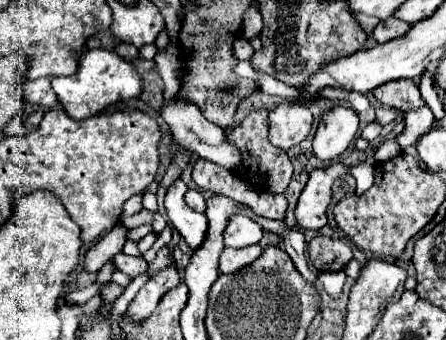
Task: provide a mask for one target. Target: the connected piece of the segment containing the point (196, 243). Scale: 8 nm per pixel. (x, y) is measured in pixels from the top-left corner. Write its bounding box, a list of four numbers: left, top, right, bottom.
[164,179,206,249]

